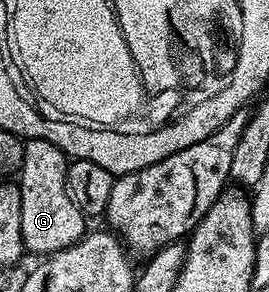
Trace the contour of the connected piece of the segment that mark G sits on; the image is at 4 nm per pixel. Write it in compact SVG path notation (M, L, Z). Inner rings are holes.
M44 139L24 142L24 165L17 174L21 193L21 237L28 252L36 251L46 257L66 247L72 247L88 230L88 220L77 209L67 192L67 165L69 159L62 149Z

